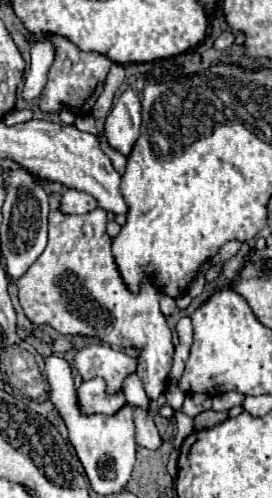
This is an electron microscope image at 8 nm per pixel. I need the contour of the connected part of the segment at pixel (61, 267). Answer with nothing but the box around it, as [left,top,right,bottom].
[17,194,173,400]

